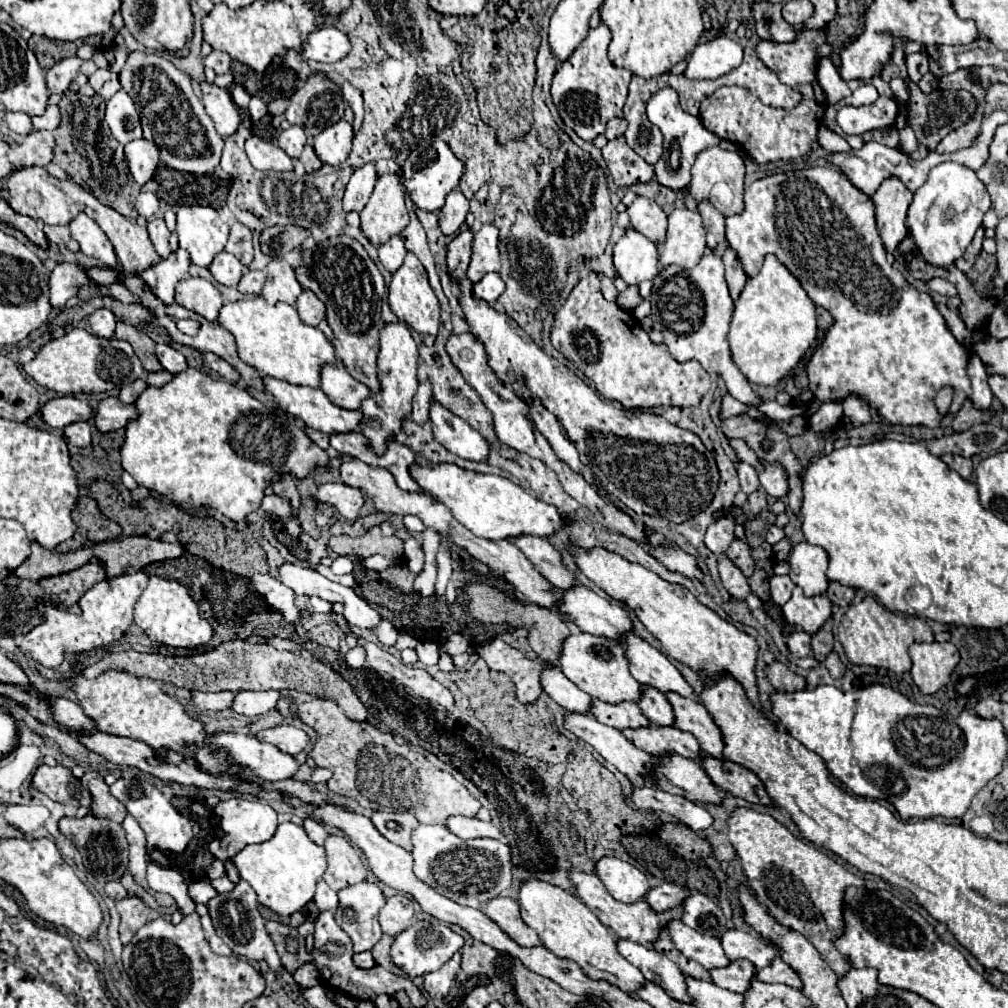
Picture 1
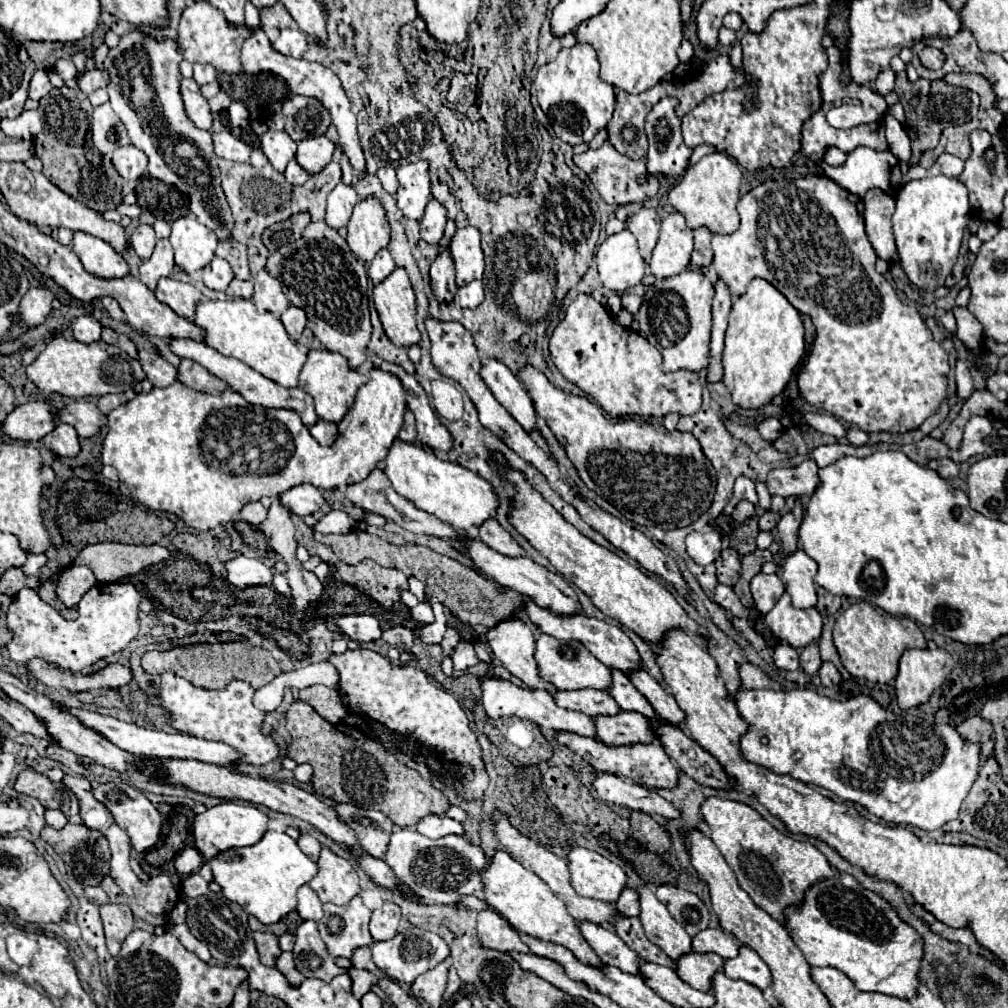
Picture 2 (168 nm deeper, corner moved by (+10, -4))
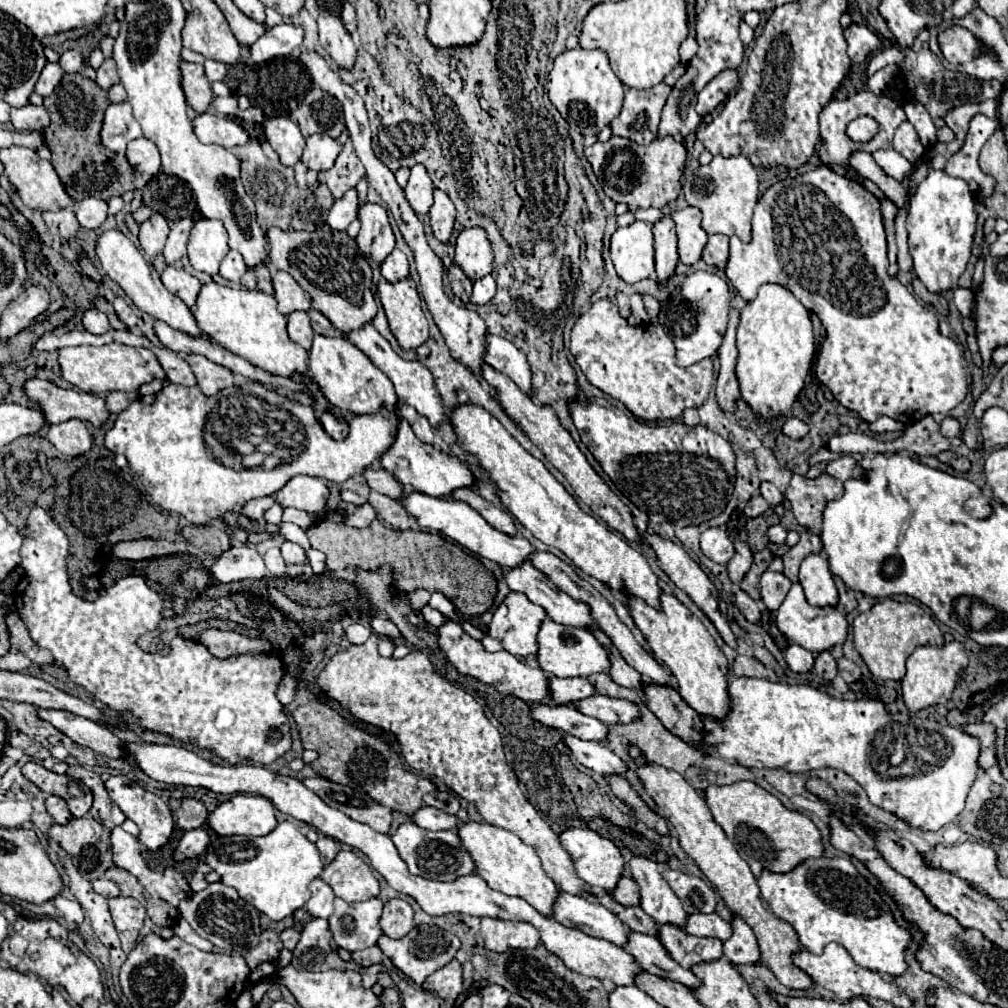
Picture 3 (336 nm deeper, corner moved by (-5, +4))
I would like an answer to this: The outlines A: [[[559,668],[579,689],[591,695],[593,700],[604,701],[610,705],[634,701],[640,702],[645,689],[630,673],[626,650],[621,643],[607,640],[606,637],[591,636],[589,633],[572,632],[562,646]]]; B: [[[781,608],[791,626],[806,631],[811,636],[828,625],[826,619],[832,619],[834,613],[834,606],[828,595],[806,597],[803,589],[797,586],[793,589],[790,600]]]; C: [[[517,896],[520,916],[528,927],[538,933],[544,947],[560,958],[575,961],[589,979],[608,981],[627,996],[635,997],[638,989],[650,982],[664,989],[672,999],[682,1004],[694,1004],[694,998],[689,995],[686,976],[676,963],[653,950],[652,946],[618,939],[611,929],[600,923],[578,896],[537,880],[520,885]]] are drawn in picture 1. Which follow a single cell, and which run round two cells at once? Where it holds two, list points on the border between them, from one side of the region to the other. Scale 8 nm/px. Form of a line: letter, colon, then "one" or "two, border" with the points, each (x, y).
A: one
B: one
C: two, border (618, 939), (616, 941), (617, 950), (641, 972), (646, 982)

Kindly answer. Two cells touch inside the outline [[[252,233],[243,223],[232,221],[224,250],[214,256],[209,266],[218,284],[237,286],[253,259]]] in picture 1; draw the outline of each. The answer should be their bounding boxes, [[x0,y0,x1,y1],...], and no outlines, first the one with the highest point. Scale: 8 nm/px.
[[224,221,253,266],[209,250,248,287]]

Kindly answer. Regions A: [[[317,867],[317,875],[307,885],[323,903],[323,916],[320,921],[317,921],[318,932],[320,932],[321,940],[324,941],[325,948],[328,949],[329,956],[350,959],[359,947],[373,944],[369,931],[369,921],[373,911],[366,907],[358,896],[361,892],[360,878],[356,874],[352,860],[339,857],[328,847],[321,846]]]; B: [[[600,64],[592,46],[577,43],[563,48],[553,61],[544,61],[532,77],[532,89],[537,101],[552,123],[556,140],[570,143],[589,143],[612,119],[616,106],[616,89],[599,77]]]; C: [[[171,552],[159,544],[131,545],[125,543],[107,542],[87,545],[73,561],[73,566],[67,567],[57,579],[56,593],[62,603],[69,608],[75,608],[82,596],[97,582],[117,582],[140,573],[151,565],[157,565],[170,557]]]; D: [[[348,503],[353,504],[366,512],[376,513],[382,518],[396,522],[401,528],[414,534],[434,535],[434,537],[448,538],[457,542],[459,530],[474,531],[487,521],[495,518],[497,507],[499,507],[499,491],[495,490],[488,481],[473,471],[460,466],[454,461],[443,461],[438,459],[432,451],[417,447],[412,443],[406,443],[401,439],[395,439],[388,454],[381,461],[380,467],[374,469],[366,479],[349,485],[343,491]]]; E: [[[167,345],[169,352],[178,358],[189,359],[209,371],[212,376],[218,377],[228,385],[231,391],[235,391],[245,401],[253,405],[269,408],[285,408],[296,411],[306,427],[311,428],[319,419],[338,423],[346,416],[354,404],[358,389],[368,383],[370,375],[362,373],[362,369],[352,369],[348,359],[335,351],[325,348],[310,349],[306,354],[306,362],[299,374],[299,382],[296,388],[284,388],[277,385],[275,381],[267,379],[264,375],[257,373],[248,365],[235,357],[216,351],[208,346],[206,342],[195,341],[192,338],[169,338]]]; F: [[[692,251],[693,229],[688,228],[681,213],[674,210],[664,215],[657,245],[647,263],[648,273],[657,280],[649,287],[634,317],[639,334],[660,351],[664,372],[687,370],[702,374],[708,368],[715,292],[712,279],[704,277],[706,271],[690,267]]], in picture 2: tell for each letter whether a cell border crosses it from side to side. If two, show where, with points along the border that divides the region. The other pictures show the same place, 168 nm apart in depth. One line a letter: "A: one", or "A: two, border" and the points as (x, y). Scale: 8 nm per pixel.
A: two, border (357, 896), (354, 896), (344, 904), (334, 904), (332, 902), (325, 902), (323, 904)
B: one
C: two, border (73, 565), (87, 566), (97, 581)
D: two, border (381, 466), (382, 472), (396, 492), (410, 500), (418, 508), (429, 512), (457, 531)
E: two, border (297, 387), (311, 396), (313, 409), (319, 418)
F: two, border (689, 267), (671, 276), (657, 279)

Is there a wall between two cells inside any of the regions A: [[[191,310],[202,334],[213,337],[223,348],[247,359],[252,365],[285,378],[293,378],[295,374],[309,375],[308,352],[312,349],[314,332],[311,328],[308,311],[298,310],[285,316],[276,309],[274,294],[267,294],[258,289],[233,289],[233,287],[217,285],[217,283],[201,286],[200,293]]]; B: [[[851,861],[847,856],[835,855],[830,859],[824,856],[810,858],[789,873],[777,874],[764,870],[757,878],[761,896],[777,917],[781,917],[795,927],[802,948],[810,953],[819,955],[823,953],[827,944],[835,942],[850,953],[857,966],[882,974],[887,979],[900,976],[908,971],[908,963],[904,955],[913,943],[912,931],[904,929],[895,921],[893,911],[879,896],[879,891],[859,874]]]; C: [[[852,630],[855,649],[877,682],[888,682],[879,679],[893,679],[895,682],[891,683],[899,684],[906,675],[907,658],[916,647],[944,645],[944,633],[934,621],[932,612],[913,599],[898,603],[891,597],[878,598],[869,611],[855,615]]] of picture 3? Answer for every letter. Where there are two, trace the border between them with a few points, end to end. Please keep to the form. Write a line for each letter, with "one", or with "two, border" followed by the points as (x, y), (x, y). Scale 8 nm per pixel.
A: two, border (288, 316), (286, 320), (288, 336), (294, 342), (300, 344), (307, 352)
B: one
C: one

